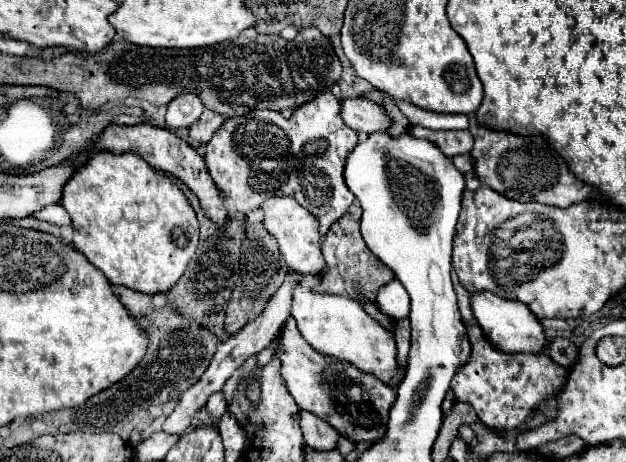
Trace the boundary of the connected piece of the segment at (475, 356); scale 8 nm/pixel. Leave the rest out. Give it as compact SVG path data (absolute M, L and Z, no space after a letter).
M478 325L468 327L468 339L472 343L472 355L468 363L452 379L452 391L456 401L472 405L480 421L490 427L514 429L524 423L532 409L548 395L558 393L564 385L566 369L556 365L548 355L540 353L504 353L490 345Z

